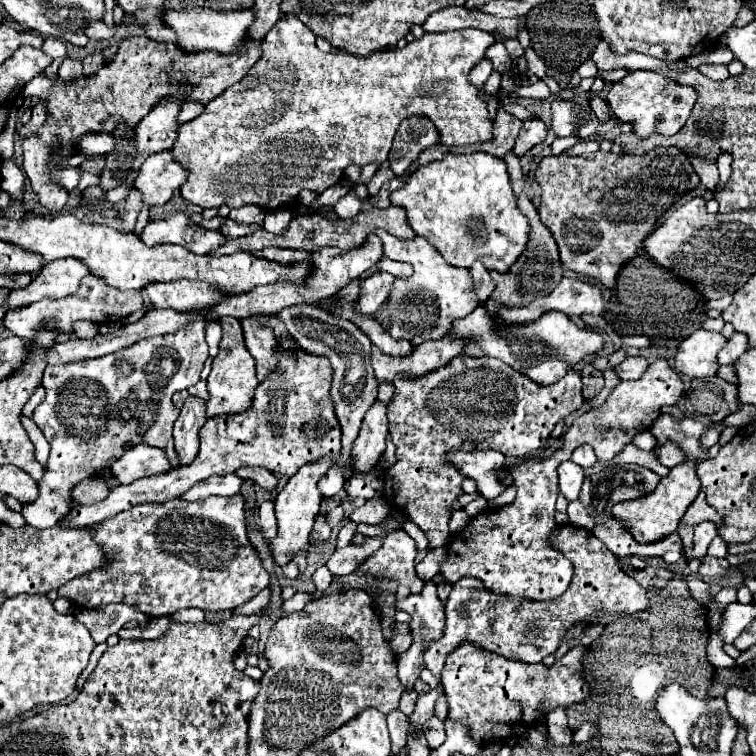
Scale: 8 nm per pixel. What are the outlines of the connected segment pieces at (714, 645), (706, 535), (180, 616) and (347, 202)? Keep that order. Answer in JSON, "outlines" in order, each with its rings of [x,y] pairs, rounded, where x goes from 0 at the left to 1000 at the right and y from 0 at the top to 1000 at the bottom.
{"outlines":[[[[940,840],[938,853],[935,853],[935,872],[938,872],[938,877],[943,882],[956,882],[956,885],[964,885],[964,888],[978,885],[972,872],[967,872],[954,856],[956,856],[956,848],[948,840]]],[[[930,689],[919,697],[919,716],[917,716],[917,729],[914,734],[906,734],[906,739],[930,739],[935,734],[935,724],[946,713],[946,692],[943,689]]],[[[242,806],[231,811],[229,816],[231,821],[261,821],[263,824],[271,821],[271,810],[266,806]]],[[[466,253],[451,262],[442,272],[442,278],[451,290],[467,288],[476,280],[479,265]]]]}

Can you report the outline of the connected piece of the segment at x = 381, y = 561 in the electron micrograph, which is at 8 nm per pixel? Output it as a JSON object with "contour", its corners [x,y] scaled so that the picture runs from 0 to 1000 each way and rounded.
{"contour":[[[528,700],[509,710],[507,724],[480,747],[475,747],[472,758],[488,758],[501,769],[520,766],[528,774],[541,776],[546,784],[554,784],[562,771],[549,758],[549,734],[549,716],[533,700]]]}

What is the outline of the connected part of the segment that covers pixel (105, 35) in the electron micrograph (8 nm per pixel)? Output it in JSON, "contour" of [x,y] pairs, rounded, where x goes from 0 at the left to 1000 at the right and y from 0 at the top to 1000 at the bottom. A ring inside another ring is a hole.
{"contour":[[[134,25],[131,28],[123,28],[115,38],[112,38],[112,46],[120,52],[120,54],[139,54],[139,52],[147,52],[149,46],[155,44],[155,33],[139,33]]]}

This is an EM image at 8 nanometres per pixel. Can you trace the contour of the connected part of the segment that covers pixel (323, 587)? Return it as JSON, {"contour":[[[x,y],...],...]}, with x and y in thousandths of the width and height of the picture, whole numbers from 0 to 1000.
{"contour":[[[431,749],[421,751],[413,762],[414,771],[419,776],[419,782],[433,782],[435,774],[440,769],[440,759],[433,753]]]}

